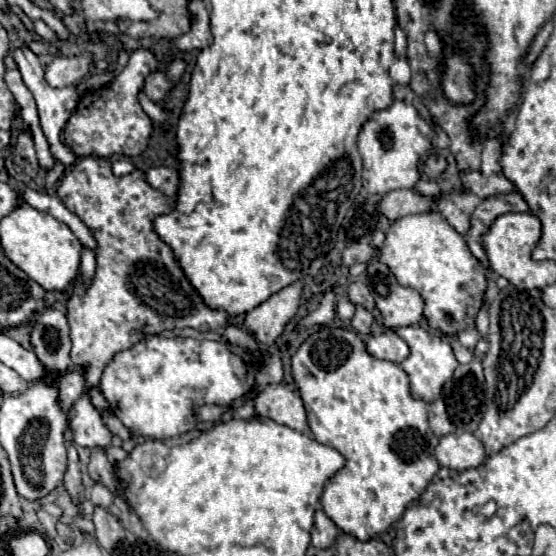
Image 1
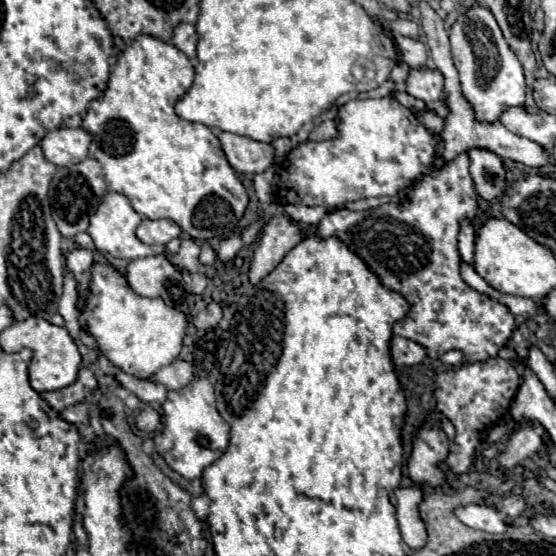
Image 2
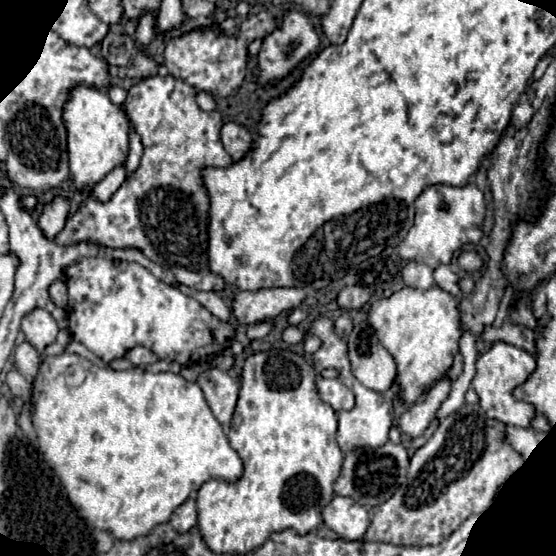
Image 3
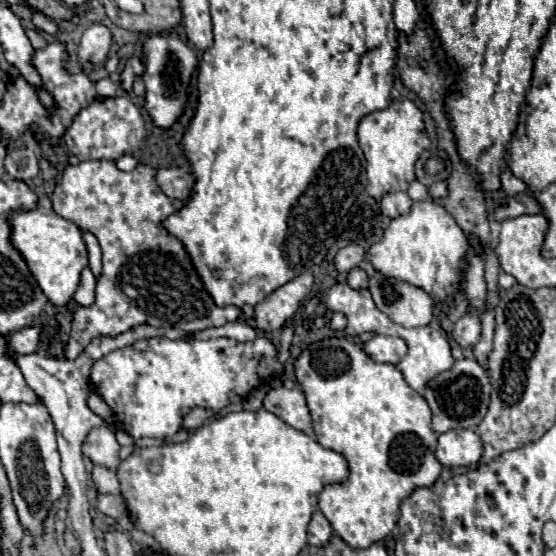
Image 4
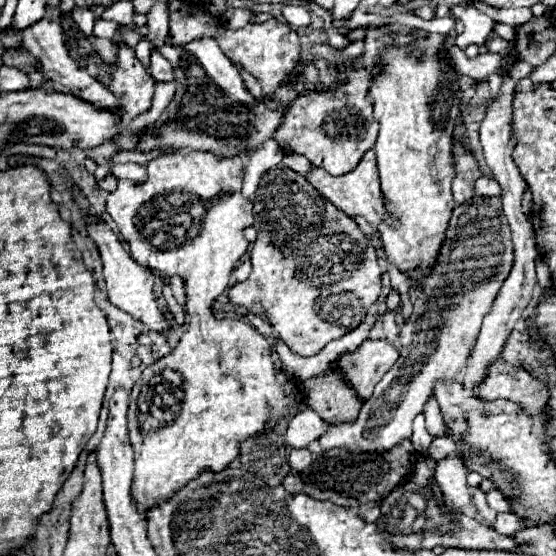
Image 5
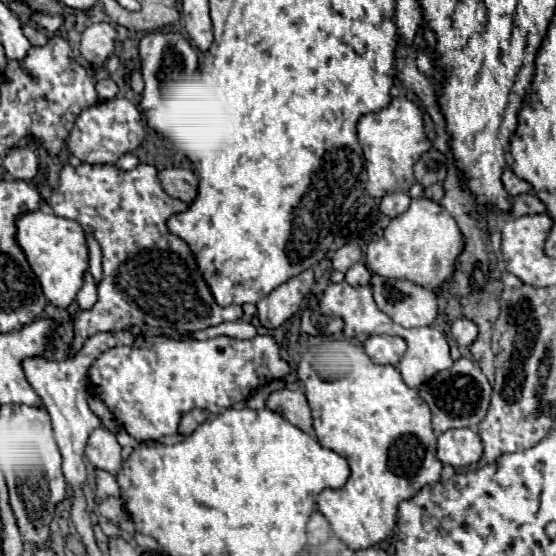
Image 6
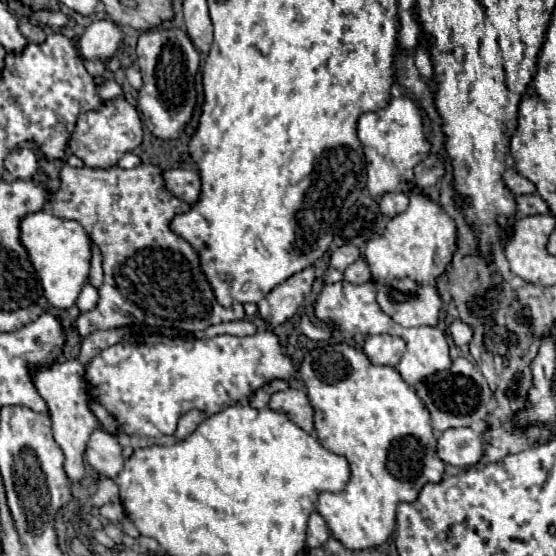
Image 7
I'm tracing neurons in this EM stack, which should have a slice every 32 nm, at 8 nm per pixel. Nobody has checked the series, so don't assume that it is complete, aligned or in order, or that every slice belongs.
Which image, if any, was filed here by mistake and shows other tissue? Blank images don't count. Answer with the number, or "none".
5

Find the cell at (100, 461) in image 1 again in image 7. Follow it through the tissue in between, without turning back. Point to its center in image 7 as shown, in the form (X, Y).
(107, 493)

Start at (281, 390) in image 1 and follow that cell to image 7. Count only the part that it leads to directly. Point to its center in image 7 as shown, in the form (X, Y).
(296, 405)

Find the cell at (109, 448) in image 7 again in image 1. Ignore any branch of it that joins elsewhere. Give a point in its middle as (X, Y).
(91, 434)

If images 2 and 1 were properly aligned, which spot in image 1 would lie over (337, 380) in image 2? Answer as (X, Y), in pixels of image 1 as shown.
(241, 166)

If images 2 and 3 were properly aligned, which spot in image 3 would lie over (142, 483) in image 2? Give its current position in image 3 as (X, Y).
(517, 218)

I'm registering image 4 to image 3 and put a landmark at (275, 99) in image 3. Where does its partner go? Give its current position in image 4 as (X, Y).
(184, 126)

